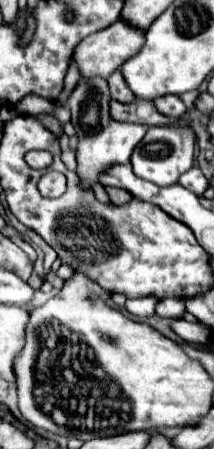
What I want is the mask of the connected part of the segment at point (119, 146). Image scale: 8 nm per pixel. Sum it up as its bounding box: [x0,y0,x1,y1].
[68,78,146,188]

